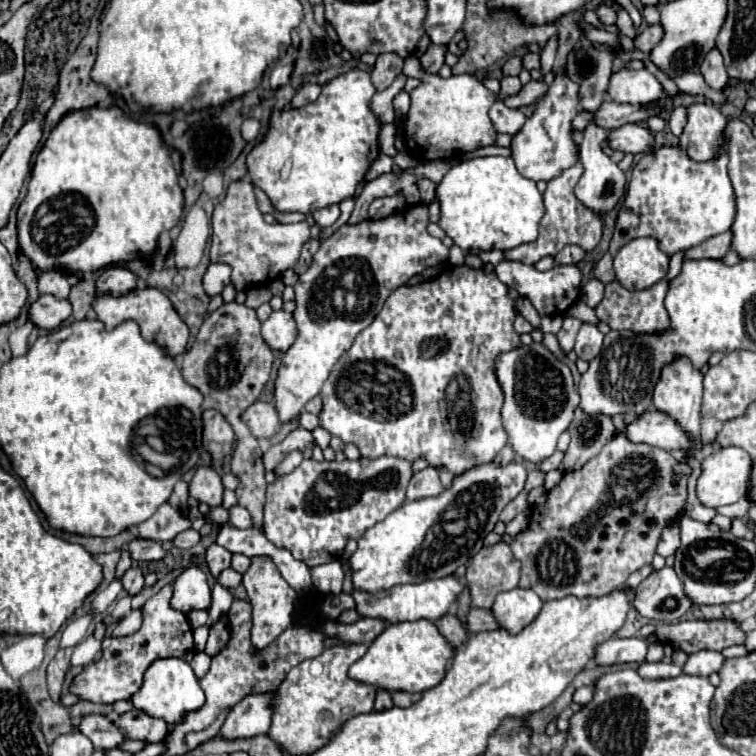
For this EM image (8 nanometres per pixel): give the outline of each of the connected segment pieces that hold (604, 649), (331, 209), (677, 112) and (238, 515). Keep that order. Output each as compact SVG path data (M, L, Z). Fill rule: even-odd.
M638 637L630 639L608 639L596 647L594 663L596 665L614 665L614 663L642 663L646 659L648 643Z
M328 205L328 207L314 211L312 217L320 227L330 227L340 217L340 209L338 209L338 205Z
M676 107L668 119L668 125L670 125L670 131L672 135L680 137L682 135L682 129L686 125L686 113L684 113L684 107Z
M234 505L234 507L228 509L228 513L230 513L230 525L236 527L236 529L248 529L248 527L252 525L250 513L248 513L244 507Z

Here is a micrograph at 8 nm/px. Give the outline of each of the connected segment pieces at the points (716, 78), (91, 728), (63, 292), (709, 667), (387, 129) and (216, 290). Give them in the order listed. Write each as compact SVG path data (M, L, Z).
M714 47L704 63L700 65L700 73L704 75L706 83L712 87L712 89L724 89L726 81L728 81L728 73L726 73L726 67L724 67L724 61L722 61L722 55L720 51Z
M86 715L78 725L78 731L84 733L96 749L114 749L126 739L104 715Z
M54 269L54 271L40 273L38 291L40 295L54 295L56 299L66 299L70 293L70 283L62 271Z
M698 651L698 653L692 653L688 657L688 661L682 667L682 673L708 677L710 673L720 671L722 663L724 663L724 657L718 651Z
M382 125L380 127L380 151L394 157L396 149L394 149L394 135L396 135L396 127L390 125Z
M222 263L208 265L208 269L204 273L204 279L202 279L202 287L204 287L208 297L214 297L214 295L222 293L222 289L230 283L230 271L232 269L228 265L222 265Z

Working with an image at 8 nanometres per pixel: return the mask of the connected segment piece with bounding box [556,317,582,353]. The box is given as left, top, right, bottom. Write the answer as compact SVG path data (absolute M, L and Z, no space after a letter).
M566 317L566 319L564 319L564 325L562 325L560 333L556 335L558 345L560 345L560 349L562 349L564 353L570 353L570 351L574 349L574 341L576 341L576 333L578 333L580 325L582 325L582 323L580 323L578 319L572 319L572 317Z

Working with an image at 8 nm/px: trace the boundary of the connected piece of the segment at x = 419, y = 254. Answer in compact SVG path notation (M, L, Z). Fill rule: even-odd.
M412 205L402 215L404 219L394 213L384 219L340 227L320 245L314 263L294 285L298 335L282 357L274 387L274 407L282 423L296 419L304 405L320 393L334 363L352 347L354 337L374 321L394 289L406 285L424 269L446 261L448 247L426 231L430 223L428 207Z

